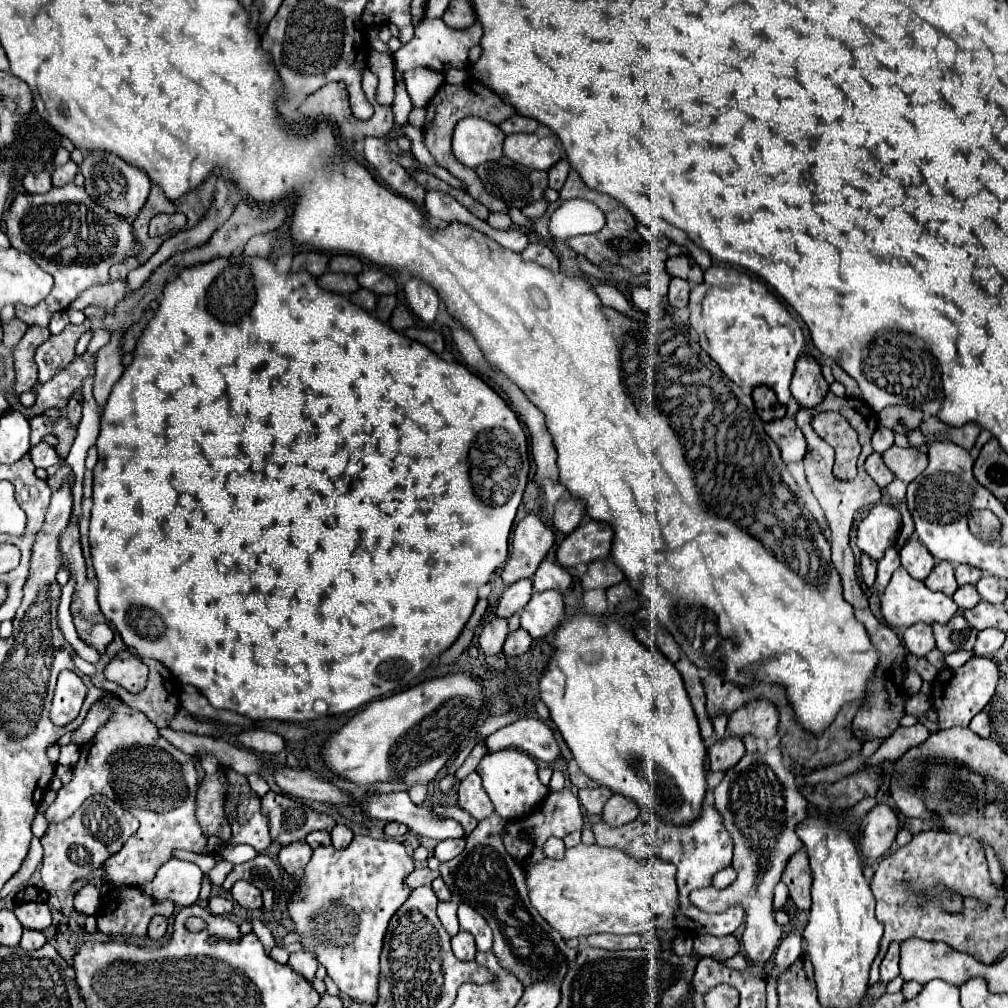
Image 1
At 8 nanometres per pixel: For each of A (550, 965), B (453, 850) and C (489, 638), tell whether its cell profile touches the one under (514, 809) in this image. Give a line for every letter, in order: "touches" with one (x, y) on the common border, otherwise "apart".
A: touches (500, 815)
B: apart
C: apart

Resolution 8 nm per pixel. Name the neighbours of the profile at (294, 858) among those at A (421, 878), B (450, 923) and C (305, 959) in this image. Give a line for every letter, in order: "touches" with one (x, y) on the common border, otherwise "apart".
A: apart
B: apart
C: apart

